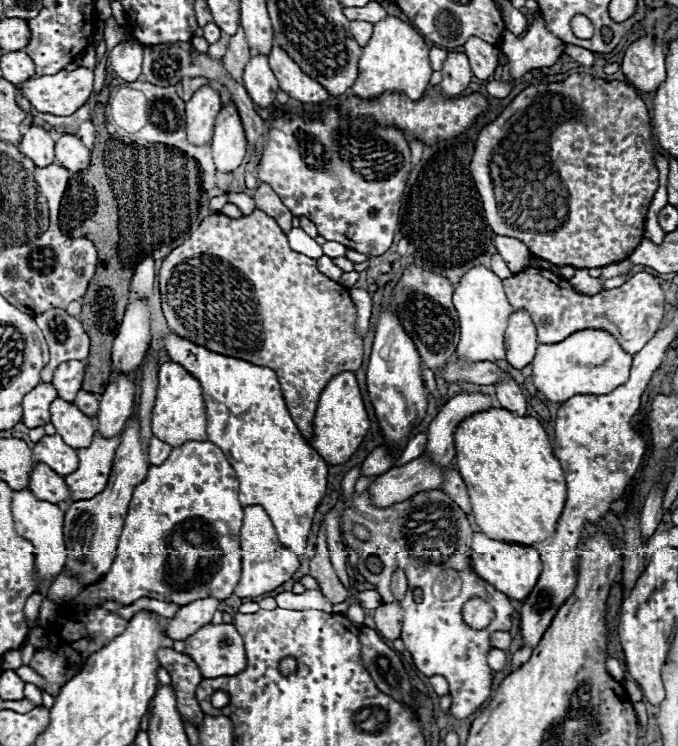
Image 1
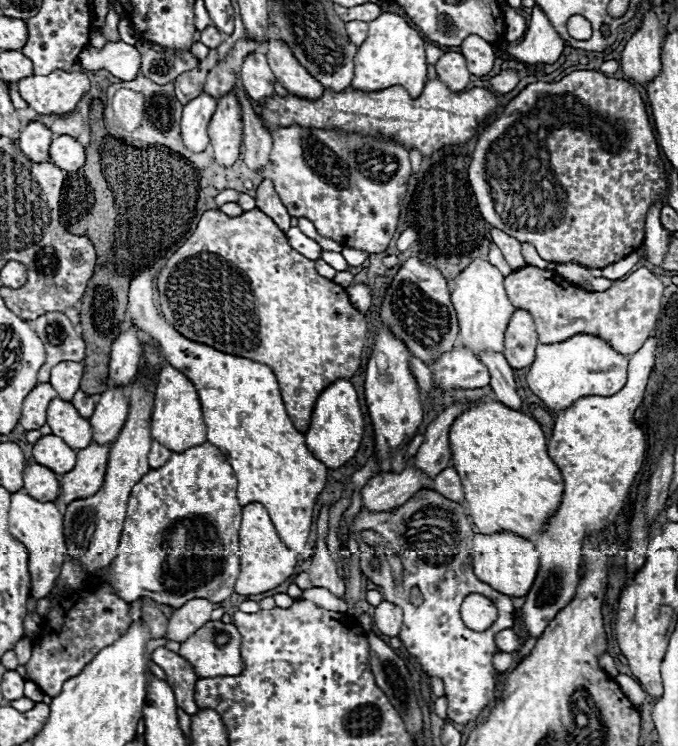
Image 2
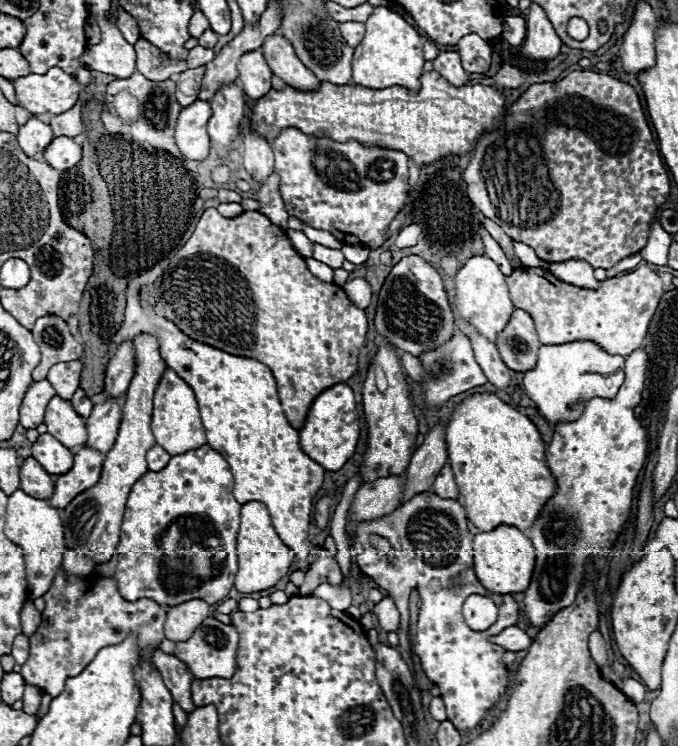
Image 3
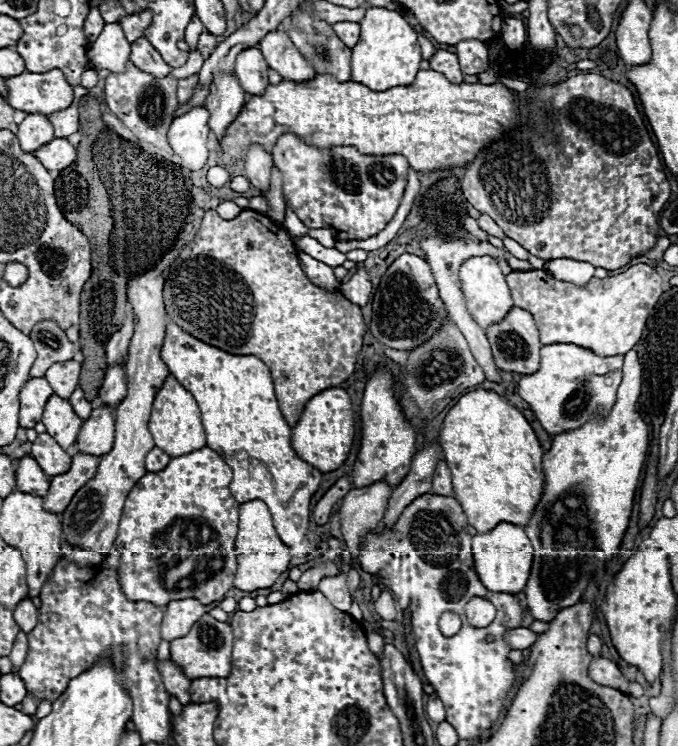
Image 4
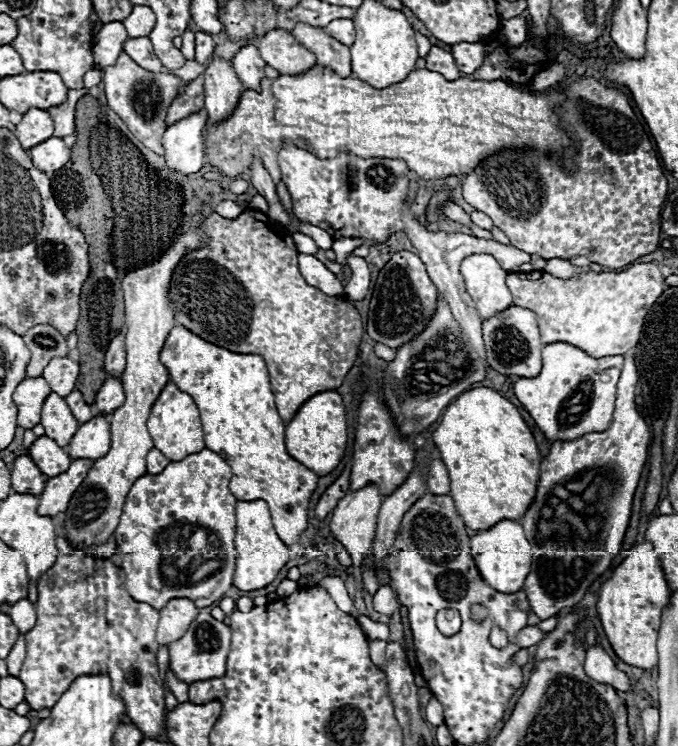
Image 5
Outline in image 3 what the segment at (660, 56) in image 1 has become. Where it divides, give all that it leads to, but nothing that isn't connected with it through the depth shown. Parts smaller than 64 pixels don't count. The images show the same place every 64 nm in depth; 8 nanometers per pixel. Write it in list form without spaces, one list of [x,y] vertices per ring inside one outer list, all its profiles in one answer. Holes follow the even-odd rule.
[[[638,2],[634,20],[620,48],[622,68],[626,72],[640,74],[656,66],[656,30],[658,16],[646,2]]]

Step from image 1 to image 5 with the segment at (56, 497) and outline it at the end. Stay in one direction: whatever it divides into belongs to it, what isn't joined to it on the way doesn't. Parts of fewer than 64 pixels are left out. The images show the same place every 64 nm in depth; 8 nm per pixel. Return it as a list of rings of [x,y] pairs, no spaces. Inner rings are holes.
[[[18,456],[14,460],[12,468],[12,488],[16,492],[34,492],[34,496],[40,496],[46,486],[46,476],[40,472],[40,468],[32,462],[30,456]]]

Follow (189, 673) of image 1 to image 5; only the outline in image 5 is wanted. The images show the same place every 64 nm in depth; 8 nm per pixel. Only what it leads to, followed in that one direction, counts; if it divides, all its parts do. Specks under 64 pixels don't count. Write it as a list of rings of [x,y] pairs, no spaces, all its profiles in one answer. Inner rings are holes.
[[[170,668],[166,670],[166,686],[176,696],[178,702],[188,702],[188,684],[182,682],[182,680],[178,680],[176,674]]]

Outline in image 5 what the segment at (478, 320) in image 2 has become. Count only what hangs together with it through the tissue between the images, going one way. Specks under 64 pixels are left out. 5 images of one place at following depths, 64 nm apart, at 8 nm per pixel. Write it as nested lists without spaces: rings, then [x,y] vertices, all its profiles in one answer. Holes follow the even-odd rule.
[[[490,254],[468,256],[460,272],[466,280],[466,292],[476,304],[476,312],[482,320],[500,314],[512,306],[512,294],[506,286],[506,270]]]

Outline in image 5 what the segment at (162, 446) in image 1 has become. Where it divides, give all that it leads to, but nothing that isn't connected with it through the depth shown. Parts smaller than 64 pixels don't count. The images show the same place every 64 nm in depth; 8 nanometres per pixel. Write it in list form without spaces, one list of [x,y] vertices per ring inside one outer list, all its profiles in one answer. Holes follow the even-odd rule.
[[[152,448],[150,452],[148,452],[148,472],[150,474],[158,474],[158,472],[162,472],[162,468],[166,468],[166,464],[170,464],[170,460],[160,452],[160,450],[156,450],[156,448]]]

